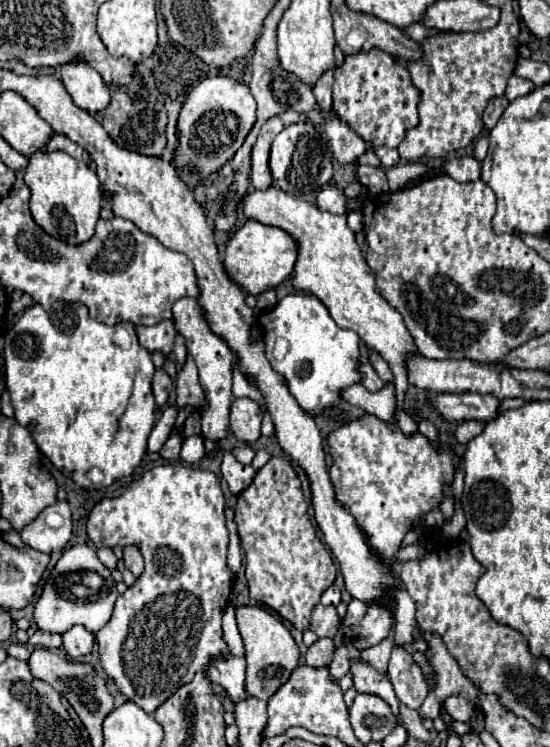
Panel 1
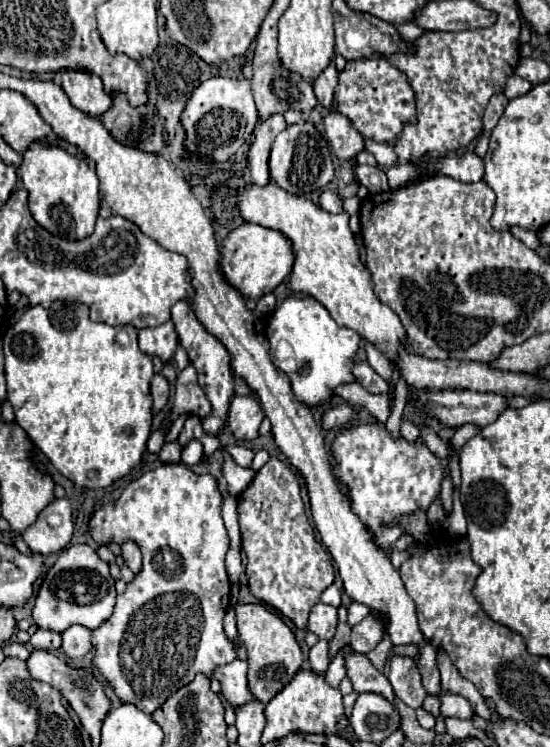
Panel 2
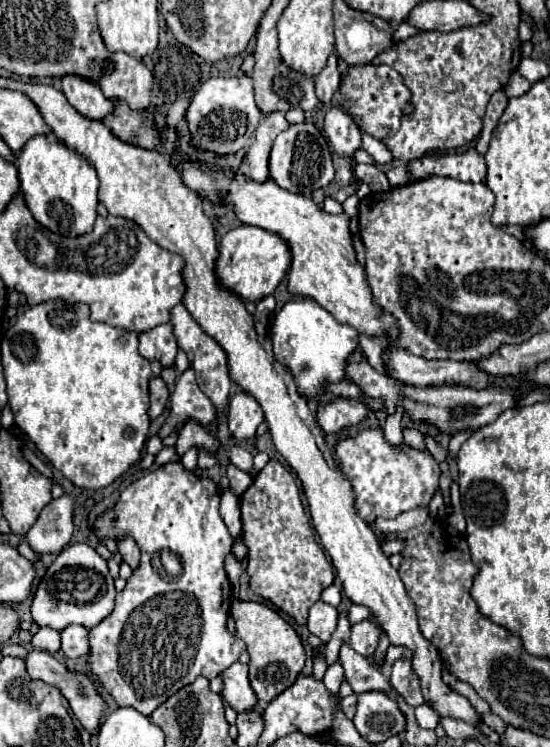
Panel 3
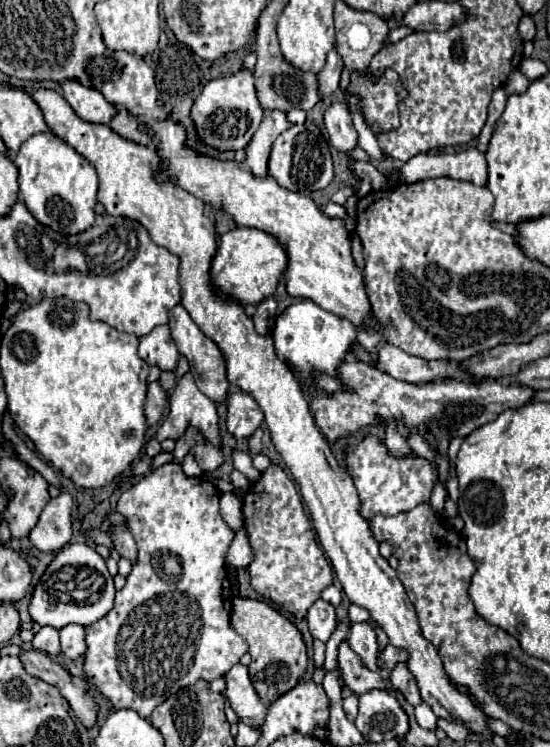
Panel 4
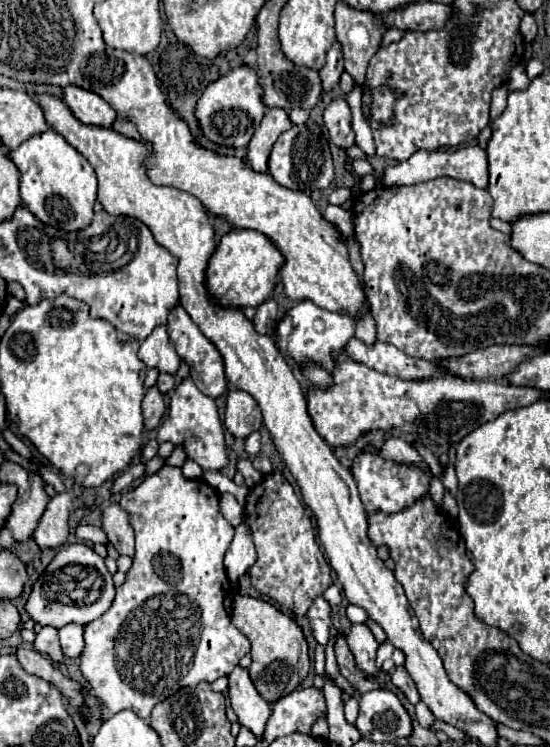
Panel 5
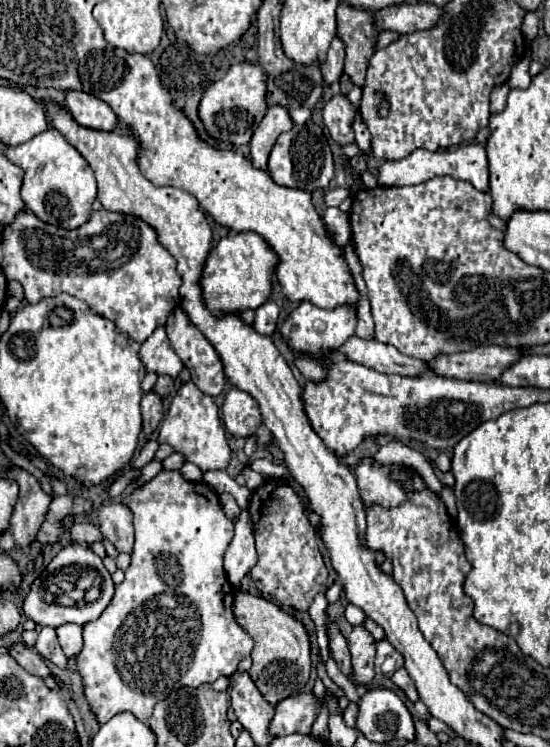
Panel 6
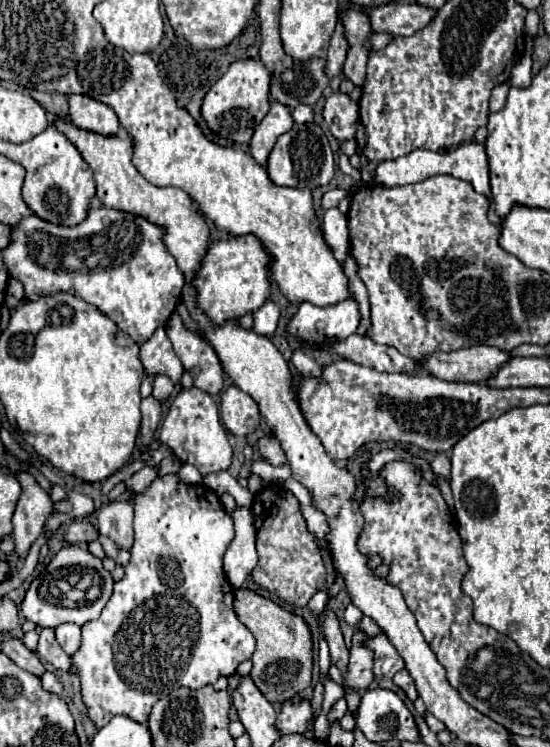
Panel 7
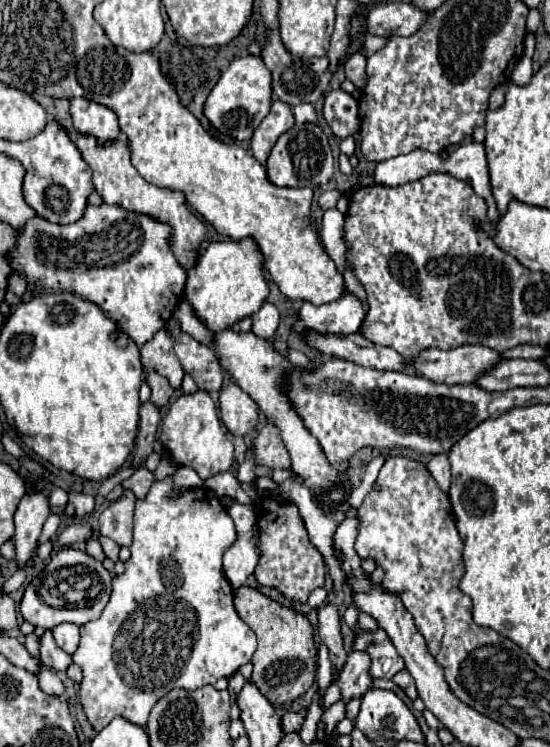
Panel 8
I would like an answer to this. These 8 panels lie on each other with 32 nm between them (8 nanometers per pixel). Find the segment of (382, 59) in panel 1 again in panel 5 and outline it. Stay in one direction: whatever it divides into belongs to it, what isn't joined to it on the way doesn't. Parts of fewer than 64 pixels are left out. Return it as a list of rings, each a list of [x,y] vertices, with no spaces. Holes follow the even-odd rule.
[[[376,88],[376,92],[372,92],[372,114],[376,116],[376,120],[388,122],[392,116],[392,104],[394,96],[388,88]]]

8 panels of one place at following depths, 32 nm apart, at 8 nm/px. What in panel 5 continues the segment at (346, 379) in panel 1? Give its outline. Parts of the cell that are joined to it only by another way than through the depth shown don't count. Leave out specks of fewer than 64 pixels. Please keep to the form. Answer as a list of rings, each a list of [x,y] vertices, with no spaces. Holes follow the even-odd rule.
[[[304,300],[286,312],[276,332],[278,332],[280,348],[284,348],[296,362],[316,362],[324,370],[332,372],[334,358],[342,352],[346,342],[354,336],[354,328],[356,328],[356,320],[348,312],[322,310],[310,300]]]

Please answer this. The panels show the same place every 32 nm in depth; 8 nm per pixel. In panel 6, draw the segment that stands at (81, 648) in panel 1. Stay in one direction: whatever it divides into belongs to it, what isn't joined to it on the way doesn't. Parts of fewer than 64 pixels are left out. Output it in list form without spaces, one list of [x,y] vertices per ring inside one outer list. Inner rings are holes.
[[[62,624],[60,628],[56,628],[56,634],[64,654],[68,658],[74,658],[82,648],[82,628],[78,624]]]

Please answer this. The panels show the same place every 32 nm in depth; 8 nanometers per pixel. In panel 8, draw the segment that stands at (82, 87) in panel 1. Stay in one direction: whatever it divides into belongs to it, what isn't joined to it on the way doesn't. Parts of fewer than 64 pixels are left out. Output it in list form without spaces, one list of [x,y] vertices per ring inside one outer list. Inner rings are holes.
[[[72,98],[70,104],[76,132],[94,136],[100,144],[112,142],[120,136],[118,116],[110,108],[84,98]]]

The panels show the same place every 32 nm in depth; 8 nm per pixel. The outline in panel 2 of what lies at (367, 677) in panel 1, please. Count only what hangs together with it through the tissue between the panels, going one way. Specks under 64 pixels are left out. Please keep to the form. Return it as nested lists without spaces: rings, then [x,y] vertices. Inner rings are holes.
[[[344,646],[344,662],[346,662],[346,676],[350,678],[354,692],[388,694],[388,700],[394,702],[394,690],[388,678],[380,670],[376,670],[364,654],[358,654],[350,646]]]

